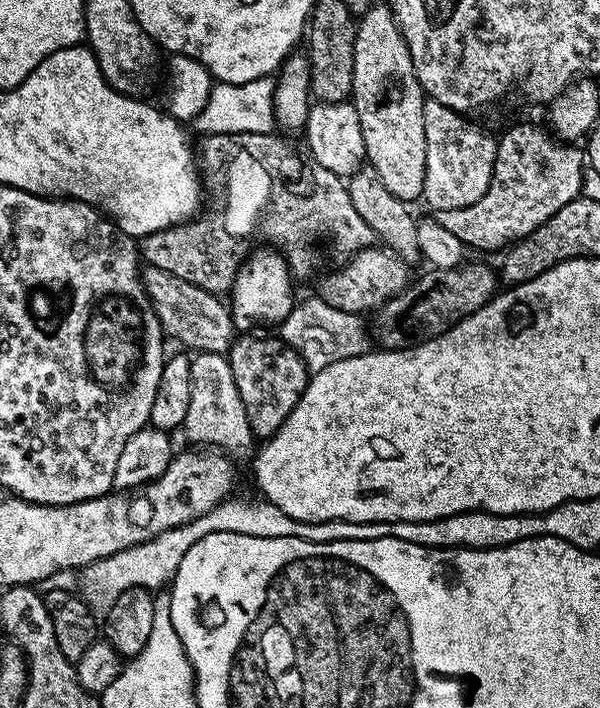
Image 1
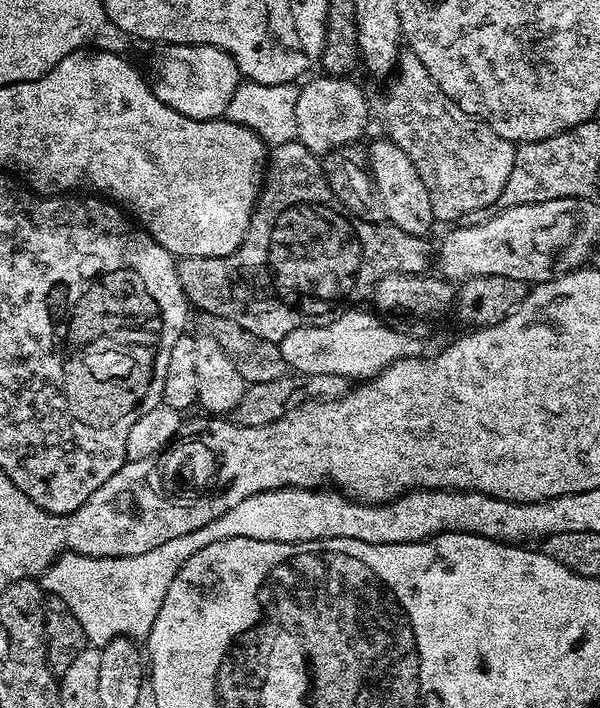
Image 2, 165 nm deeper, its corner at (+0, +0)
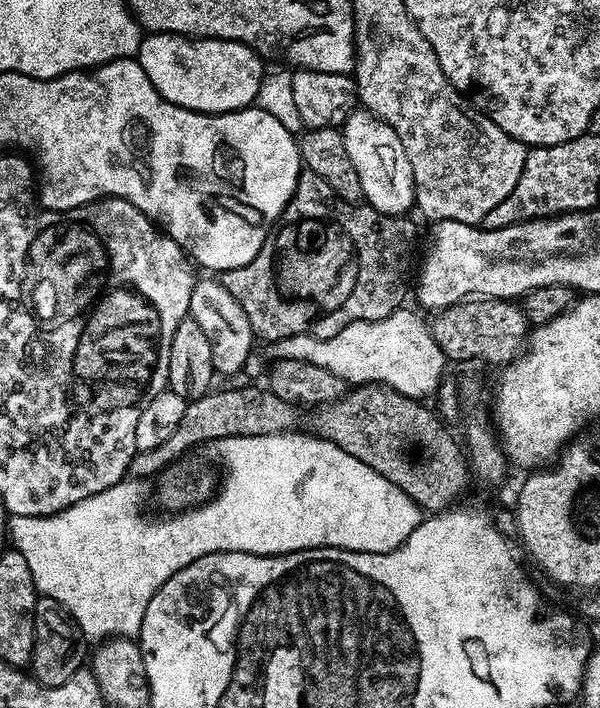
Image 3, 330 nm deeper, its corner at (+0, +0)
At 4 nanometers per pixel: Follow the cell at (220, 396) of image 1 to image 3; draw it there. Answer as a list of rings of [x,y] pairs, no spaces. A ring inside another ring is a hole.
[[[208,278],[212,280],[197,279],[192,286],[190,294],[190,306],[188,307],[190,319],[198,322],[198,326],[202,326],[202,331],[206,334],[206,338],[210,341],[210,354],[214,354],[214,366],[217,373],[222,377],[232,376],[235,372],[240,372],[244,368],[244,363],[248,360],[248,355],[252,352],[252,340],[254,341],[254,333],[250,326],[250,318],[246,318],[246,310],[242,310],[242,306],[238,306],[238,302],[234,299],[234,294],[230,294],[230,290],[226,290],[226,286],[222,286],[219,279]]]

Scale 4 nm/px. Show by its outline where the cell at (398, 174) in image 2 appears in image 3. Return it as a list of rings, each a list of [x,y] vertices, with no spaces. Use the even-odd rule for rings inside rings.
[[[363,110],[350,113],[342,131],[346,154],[350,154],[350,162],[354,162],[354,170],[358,170],[358,182],[362,182],[363,199],[387,216],[407,213],[407,208],[411,209],[415,205],[416,191],[410,170],[410,158],[406,158],[406,150],[402,150],[402,138],[394,134],[387,122],[379,120],[372,112]]]

